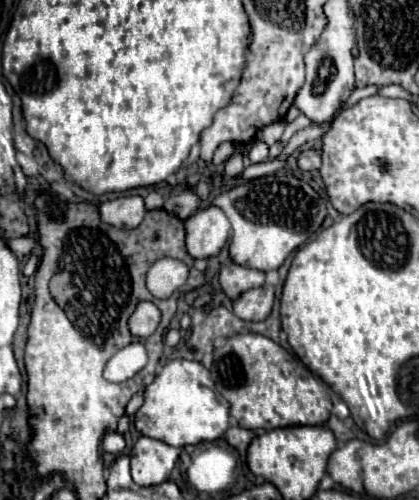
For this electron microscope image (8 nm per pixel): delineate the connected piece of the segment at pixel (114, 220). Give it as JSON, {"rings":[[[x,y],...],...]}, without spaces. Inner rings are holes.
{"rings":[[[123,196],[103,202],[99,206],[103,222],[117,228],[137,228],[145,216],[145,202],[141,196]]]}

